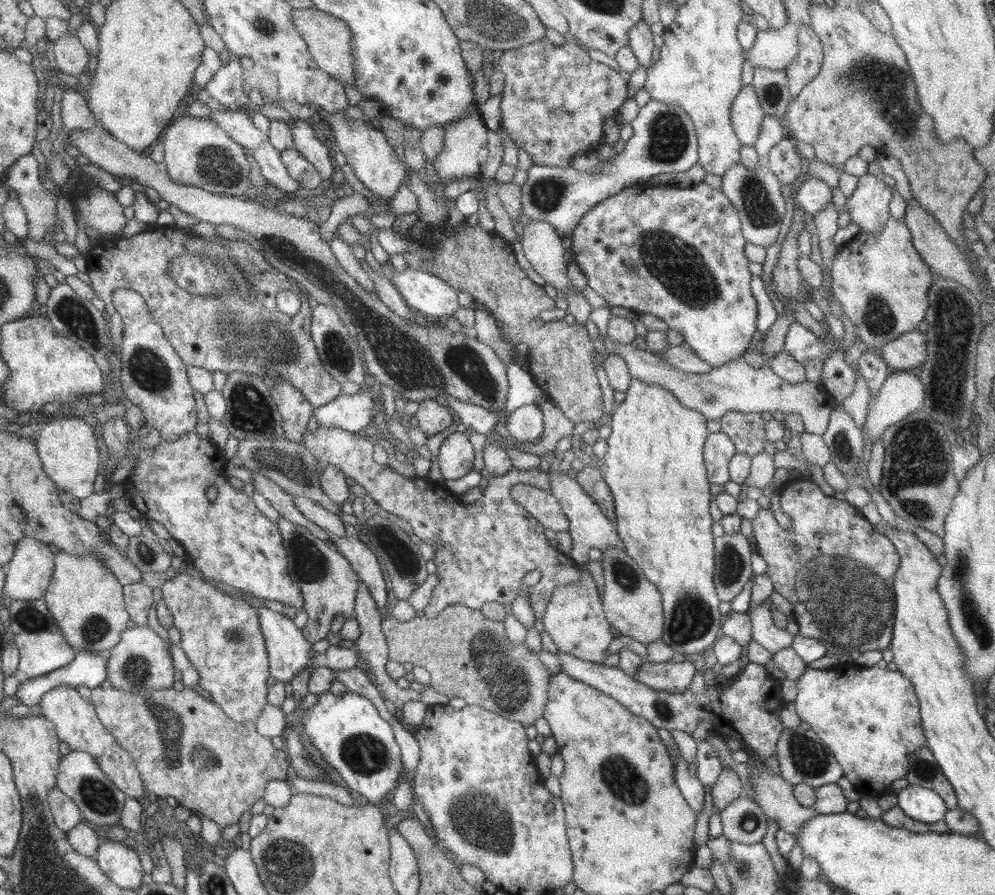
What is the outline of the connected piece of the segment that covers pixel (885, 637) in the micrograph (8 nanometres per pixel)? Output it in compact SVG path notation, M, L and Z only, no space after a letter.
M812 480L794 482L780 488L780 507L792 519L792 529L782 528L770 509L761 508L751 520L756 538L757 553L766 561L766 574L774 590L787 598L794 606L793 615L802 636L840 646L844 653L859 650L861 653L889 648L894 624L894 577L900 558L892 541L879 533L865 519L862 512L845 500L826 496Z

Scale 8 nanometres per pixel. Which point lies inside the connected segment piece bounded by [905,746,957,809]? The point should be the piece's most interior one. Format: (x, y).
(924, 770)

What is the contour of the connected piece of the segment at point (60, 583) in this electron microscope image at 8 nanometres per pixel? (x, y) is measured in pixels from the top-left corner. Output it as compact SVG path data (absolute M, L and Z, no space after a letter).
M60 550L54 555L54 572L43 599L65 642L78 651L107 653L119 643L131 619L125 609L123 586L94 552L78 557Z

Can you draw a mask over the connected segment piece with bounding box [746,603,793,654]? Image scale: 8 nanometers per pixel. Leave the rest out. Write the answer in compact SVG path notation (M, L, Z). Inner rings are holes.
M764 603L746 612L751 620L752 638L772 654L788 648L793 643L793 636L786 629L778 628L772 620L771 608Z

